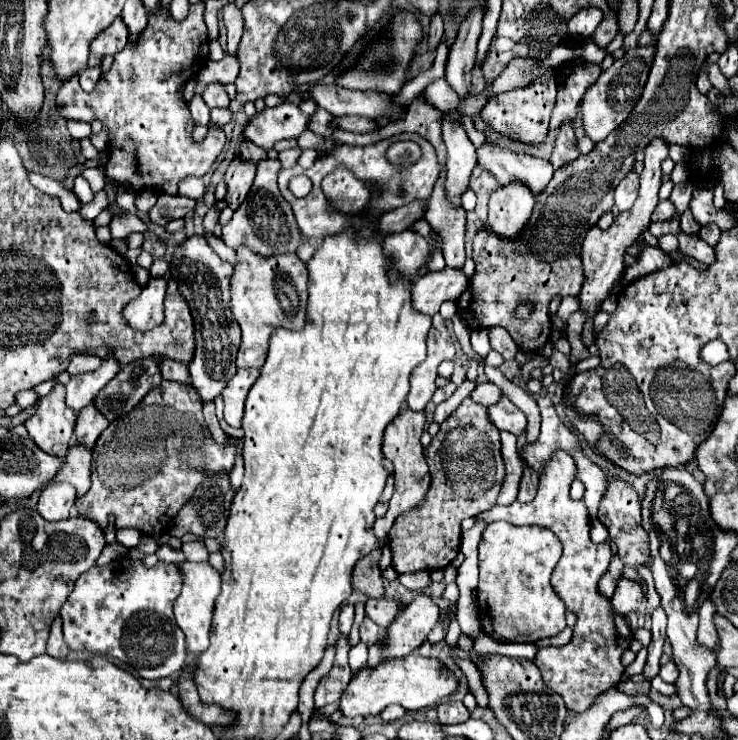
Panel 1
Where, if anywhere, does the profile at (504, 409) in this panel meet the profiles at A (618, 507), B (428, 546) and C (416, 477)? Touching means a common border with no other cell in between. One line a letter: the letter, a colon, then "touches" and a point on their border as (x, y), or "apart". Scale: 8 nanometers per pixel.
A: apart
B: touches (492, 420)
C: apart

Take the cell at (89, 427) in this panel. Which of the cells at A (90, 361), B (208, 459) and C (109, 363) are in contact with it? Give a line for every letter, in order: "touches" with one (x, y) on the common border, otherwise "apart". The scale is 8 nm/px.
A: apart
B: touches (99, 437)
C: touches (85, 407)

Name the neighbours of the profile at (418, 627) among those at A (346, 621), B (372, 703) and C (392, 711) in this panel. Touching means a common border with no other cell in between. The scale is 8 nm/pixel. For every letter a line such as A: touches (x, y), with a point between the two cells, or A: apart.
A: apart
B: touches (399, 659)
C: apart

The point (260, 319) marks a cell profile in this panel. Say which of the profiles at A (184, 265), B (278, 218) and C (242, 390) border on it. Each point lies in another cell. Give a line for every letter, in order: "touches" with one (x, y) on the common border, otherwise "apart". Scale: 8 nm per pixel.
A: touches (234, 317)
B: touches (261, 253)
C: touches (249, 368)

